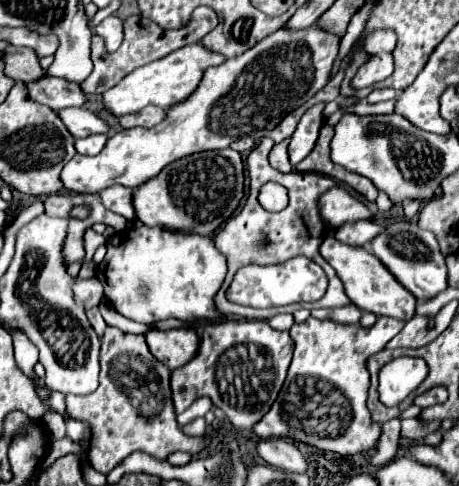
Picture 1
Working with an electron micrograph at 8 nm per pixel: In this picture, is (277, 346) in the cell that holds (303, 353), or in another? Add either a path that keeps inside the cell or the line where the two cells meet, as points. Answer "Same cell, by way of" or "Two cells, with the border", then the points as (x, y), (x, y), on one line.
Two cells, with the border (256, 423), (269, 412), (277, 395), (279, 395), (279, 391), (285, 384), (295, 348), (294, 340), (292, 340), (289, 331)

